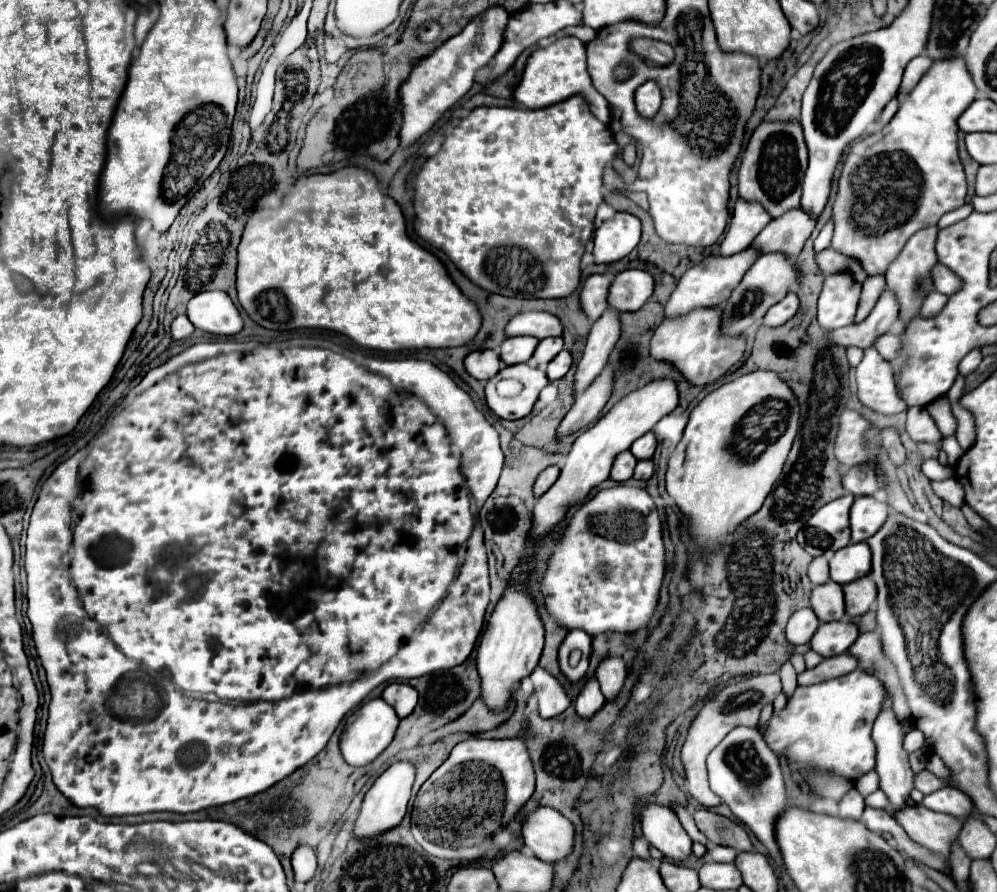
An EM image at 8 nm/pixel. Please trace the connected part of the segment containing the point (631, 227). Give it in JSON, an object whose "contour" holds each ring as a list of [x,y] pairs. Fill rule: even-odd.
{"contour":[[[617,212],[595,230],[595,262],[617,262],[625,258],[641,238],[641,222],[629,212]]]}

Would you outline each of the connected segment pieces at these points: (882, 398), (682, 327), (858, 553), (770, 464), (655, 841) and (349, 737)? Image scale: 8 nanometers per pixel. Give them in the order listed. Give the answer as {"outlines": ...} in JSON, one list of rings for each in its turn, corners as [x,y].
{"outlines":[[[[873,346],[863,352],[863,358],[855,370],[860,402],[881,414],[897,414],[907,410],[903,400],[897,396],[891,363],[879,358],[879,352]]],[[[721,306],[695,308],[683,316],[667,316],[651,338],[651,356],[655,360],[673,362],[679,372],[697,386],[705,386],[721,378],[735,362],[743,358],[745,336],[721,334]]],[[[867,542],[849,544],[833,554],[829,560],[831,580],[837,584],[849,584],[861,576],[867,576],[871,570],[871,548]]],[[[755,370],[743,374],[709,392],[693,408],[683,438],[673,450],[667,464],[667,492],[675,500],[675,504],[689,516],[691,534],[701,544],[713,546],[723,542],[725,536],[739,526],[739,522],[743,522],[763,506],[763,500],[779,478],[791,444],[799,432],[799,416],[801,406],[795,392],[773,370]]],[[[647,804],[641,812],[643,836],[669,860],[687,860],[691,850],[691,838],[683,830],[677,814],[671,808]]],[[[373,698],[369,702],[365,702],[359,710],[355,710],[345,724],[345,730],[341,734],[341,754],[345,758],[347,764],[351,766],[367,766],[371,764],[393,740],[395,730],[399,726],[399,716],[395,714],[395,710],[381,698]]]]}

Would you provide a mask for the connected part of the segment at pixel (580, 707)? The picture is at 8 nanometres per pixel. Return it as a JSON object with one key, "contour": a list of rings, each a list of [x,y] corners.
{"contour":[[[587,680],[587,684],[581,688],[577,700],[573,702],[575,712],[585,720],[591,720],[603,708],[603,704],[605,704],[605,698],[601,694],[597,680]]]}

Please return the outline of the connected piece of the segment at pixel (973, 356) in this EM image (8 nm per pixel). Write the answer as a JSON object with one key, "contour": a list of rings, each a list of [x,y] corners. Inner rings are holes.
{"contour":[[[973,348],[973,350],[961,360],[959,372],[961,372],[963,376],[967,376],[969,372],[973,372],[973,370],[979,366],[979,362],[981,362],[981,348]]]}

